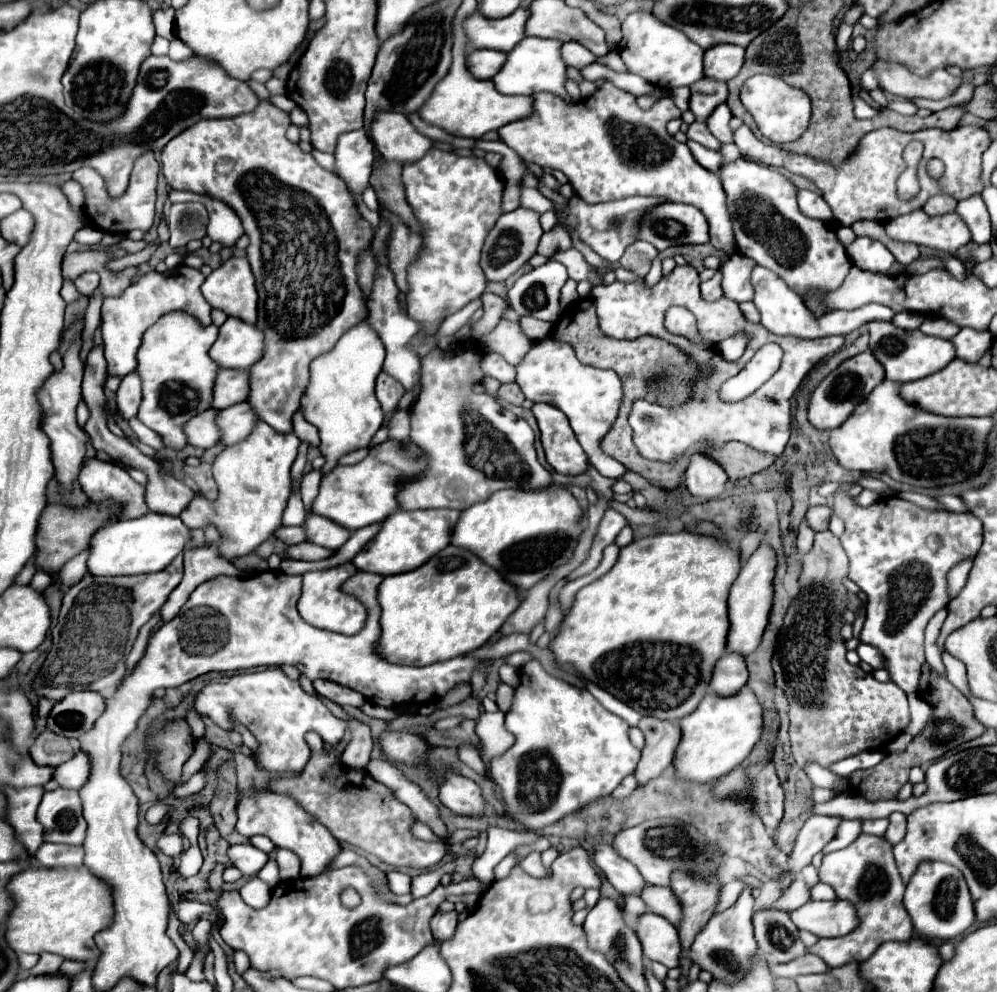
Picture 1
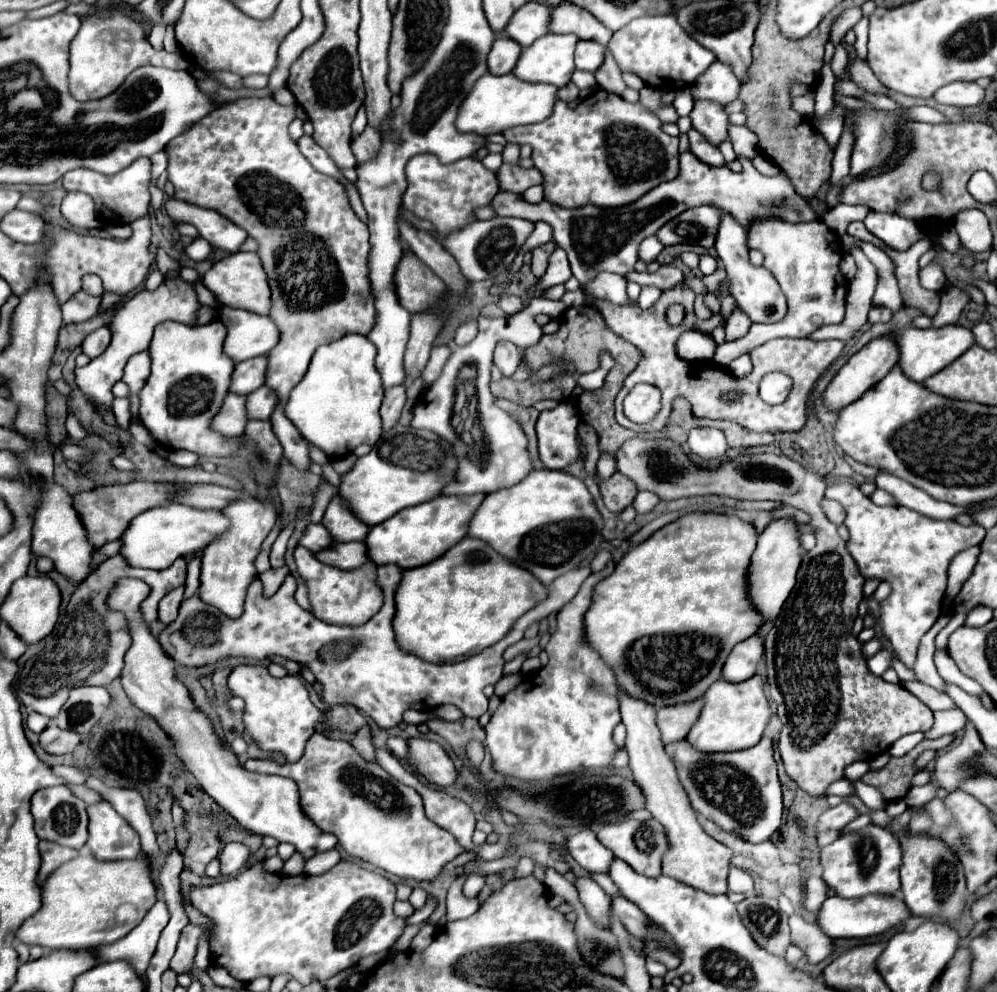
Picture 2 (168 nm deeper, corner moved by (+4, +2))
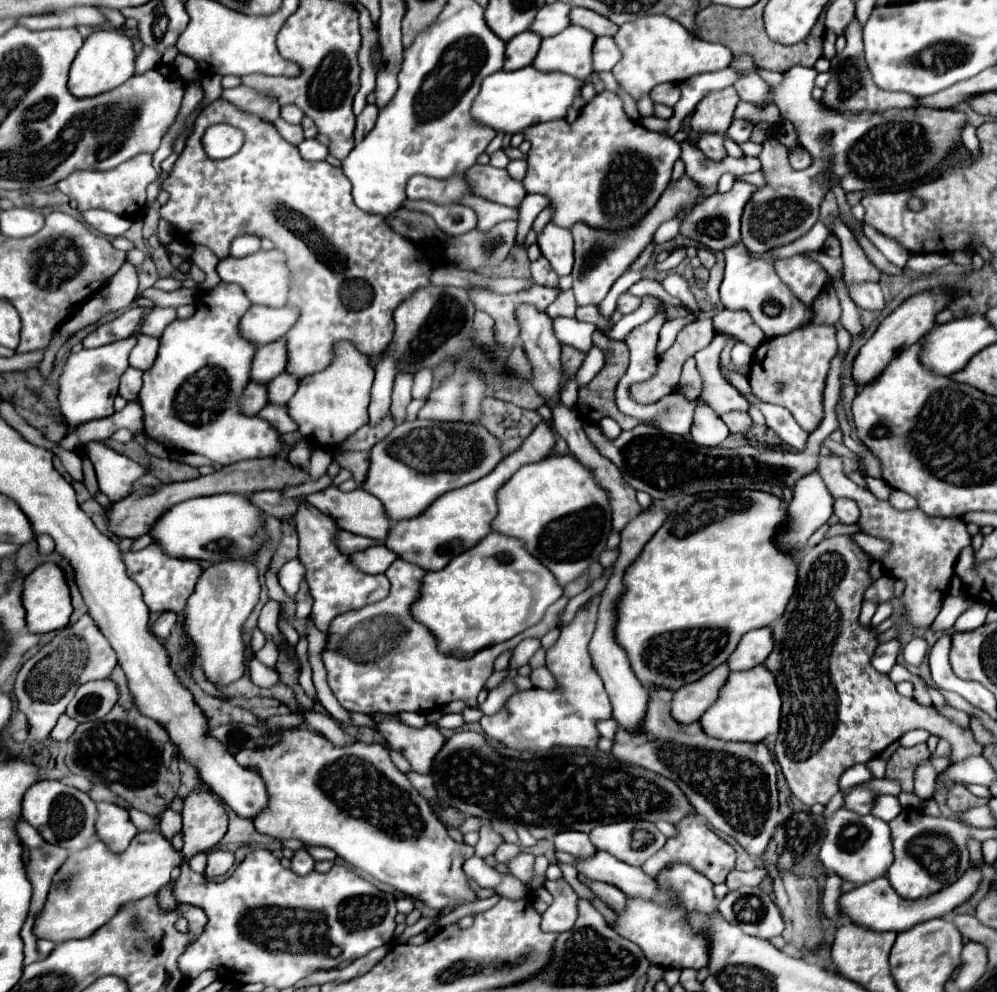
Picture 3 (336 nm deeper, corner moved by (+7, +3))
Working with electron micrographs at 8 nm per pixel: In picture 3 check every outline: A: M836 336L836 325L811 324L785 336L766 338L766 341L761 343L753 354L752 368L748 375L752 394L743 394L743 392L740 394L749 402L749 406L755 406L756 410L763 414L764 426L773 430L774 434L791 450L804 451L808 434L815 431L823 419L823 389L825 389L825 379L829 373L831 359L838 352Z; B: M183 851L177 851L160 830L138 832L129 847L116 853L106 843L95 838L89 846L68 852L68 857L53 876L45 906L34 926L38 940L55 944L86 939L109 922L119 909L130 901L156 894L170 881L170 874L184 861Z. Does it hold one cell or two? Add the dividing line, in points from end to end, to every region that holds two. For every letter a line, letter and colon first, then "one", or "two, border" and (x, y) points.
A: two, border (752, 394), (754, 393), (767, 402), (782, 405), (807, 434)
B: one

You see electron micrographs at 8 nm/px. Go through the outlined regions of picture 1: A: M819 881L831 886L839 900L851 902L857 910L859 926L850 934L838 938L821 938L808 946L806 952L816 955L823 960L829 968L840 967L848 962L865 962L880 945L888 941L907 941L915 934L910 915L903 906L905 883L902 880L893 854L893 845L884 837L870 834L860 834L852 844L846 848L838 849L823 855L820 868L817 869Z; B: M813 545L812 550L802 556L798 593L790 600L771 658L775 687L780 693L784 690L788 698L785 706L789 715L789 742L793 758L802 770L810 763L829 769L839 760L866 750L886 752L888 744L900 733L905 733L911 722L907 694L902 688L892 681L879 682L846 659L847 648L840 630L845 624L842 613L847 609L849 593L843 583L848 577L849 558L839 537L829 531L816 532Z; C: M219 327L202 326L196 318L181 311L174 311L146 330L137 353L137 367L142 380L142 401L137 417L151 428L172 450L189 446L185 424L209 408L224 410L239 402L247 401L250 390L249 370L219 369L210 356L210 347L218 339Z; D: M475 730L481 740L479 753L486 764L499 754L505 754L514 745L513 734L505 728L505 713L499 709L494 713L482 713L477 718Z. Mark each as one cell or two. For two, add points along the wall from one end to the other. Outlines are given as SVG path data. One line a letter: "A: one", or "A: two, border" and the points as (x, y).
A: one
B: one
C: two, border (219, 369), (214, 379), (211, 407)
D: one

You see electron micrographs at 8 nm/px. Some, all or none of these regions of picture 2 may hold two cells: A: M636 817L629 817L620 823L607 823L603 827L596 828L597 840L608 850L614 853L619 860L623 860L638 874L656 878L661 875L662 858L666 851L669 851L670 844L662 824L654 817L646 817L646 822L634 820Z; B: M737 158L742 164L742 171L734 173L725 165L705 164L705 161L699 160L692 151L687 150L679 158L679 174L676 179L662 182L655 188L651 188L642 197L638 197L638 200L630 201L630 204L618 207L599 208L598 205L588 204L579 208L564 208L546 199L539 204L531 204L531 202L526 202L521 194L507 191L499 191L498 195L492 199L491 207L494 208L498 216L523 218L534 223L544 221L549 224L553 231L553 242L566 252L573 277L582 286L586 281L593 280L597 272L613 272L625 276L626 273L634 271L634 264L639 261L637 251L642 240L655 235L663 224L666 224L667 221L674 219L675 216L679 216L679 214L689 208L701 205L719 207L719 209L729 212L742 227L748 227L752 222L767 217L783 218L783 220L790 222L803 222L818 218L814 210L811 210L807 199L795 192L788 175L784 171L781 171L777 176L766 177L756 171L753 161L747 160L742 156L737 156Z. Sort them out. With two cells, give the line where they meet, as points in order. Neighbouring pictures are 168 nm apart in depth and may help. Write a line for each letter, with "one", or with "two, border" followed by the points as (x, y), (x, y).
A: one
B: one

